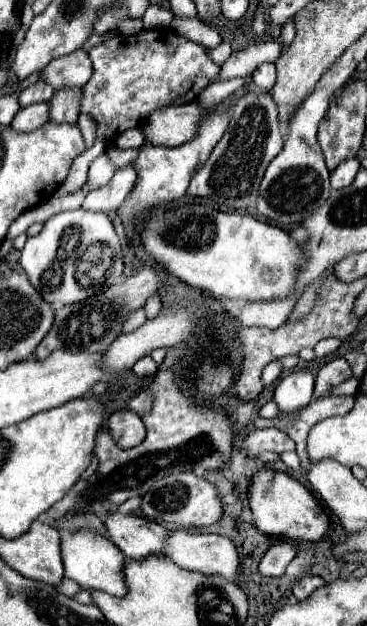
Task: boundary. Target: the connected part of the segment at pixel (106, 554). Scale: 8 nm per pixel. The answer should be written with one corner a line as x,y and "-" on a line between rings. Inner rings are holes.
79,529
71,535
61,537
61,555
65,565
65,577
77,581
83,589
99,589
111,593
115,597
125,595
125,581
123,581
123,565
125,555
101,533
93,529

